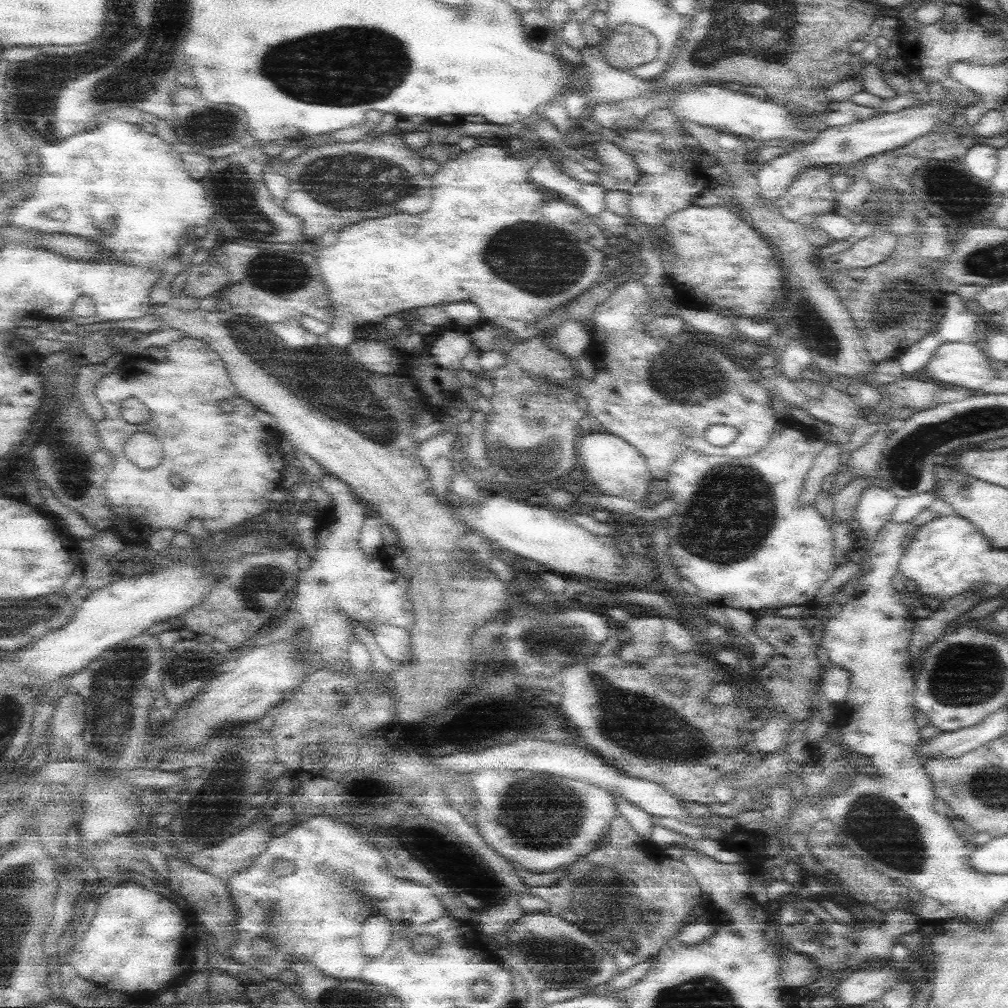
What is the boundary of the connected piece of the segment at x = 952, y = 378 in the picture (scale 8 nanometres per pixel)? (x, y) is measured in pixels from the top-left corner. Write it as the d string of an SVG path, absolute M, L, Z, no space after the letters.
M945 342L935 350L925 370L931 372L933 380L979 390L989 386L991 380L997 380L991 364L989 354L977 348L977 344Z

